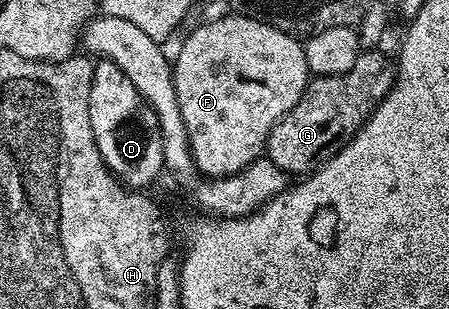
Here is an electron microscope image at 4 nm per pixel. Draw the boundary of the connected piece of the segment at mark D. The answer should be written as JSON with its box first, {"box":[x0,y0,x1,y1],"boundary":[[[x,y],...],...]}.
{"box":[89,61,165,191],"boundary":[[[98,61],[93,67],[93,83],[89,93],[89,111],[91,112],[91,132],[95,132],[95,144],[99,144],[99,152],[107,164],[107,168],[127,190],[144,191],[165,170],[163,160],[163,136],[159,128],[159,120],[153,111],[153,105],[141,95],[139,88],[127,80],[123,68],[119,64]]]}

